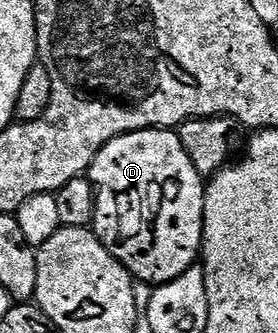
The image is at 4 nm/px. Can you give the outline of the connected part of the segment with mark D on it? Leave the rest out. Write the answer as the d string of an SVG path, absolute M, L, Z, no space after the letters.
M146 128L140 132L130 132L124 136L118 136L110 140L106 146L99 151L97 158L92 162L89 169L89 179L95 189L95 218L93 231L99 237L101 243L128 269L136 281L144 280L150 286L167 284L176 280L181 274L191 272L196 267L201 256L203 246L203 198L205 195L205 180L199 171L193 166L185 146L179 140L178 131L164 130L162 128Z

